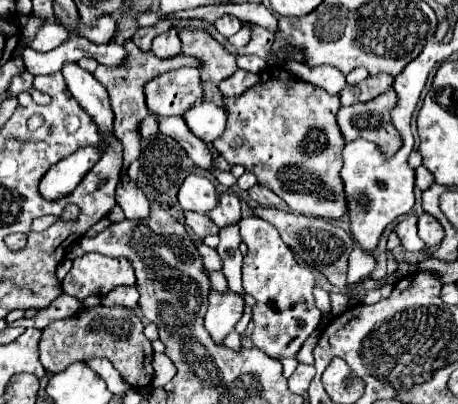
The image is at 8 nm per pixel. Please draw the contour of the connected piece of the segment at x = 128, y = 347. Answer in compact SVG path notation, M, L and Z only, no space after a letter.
M98 306L92 310L82 310L72 318L54 320L50 326L42 330L40 362L50 374L56 374L66 366L70 366L72 362L100 356L112 362L112 366L120 372L126 384L130 384L132 388L146 388L150 386L154 376L154 370L152 370L154 352L152 352L150 340L146 340L142 330L144 330L144 324L134 314L134 310L120 308L120 306L114 306L114 308Z

